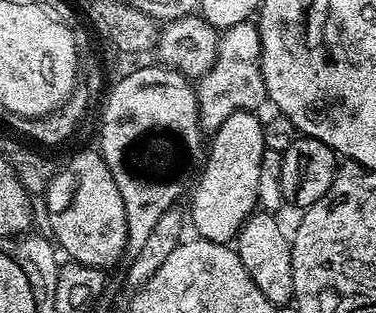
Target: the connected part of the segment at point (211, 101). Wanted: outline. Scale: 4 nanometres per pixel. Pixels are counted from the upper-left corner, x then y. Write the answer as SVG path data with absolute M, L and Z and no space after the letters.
M254 21L242 22L222 31L219 36L219 51L215 63L198 79L199 124L204 131L213 132L233 112L238 110L258 111L262 102L268 101L265 80L261 72L261 40L259 27Z

